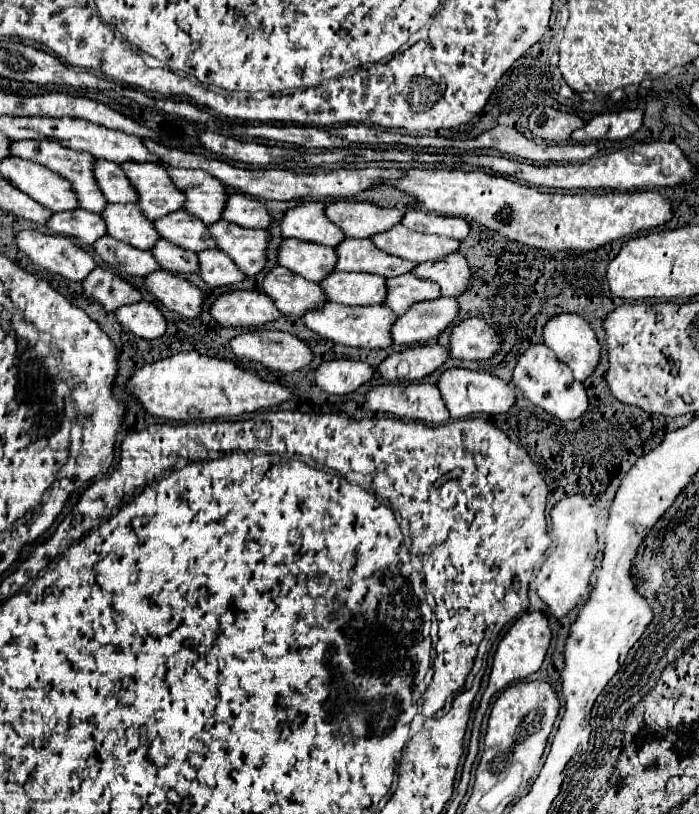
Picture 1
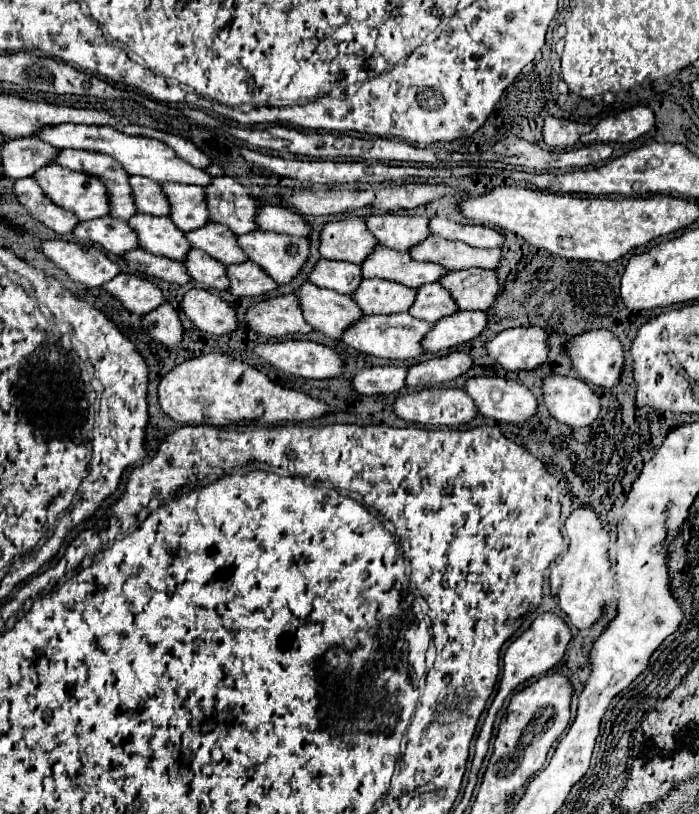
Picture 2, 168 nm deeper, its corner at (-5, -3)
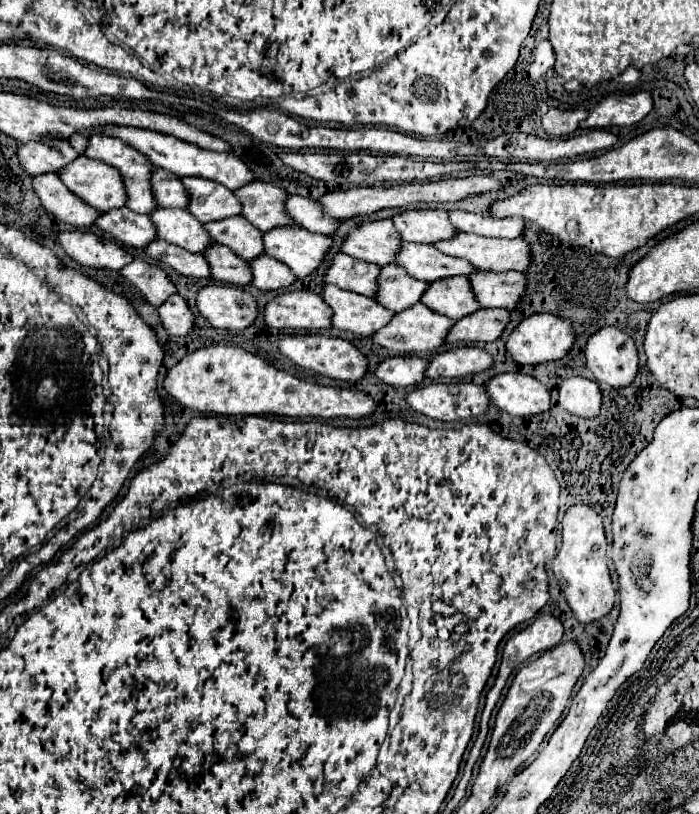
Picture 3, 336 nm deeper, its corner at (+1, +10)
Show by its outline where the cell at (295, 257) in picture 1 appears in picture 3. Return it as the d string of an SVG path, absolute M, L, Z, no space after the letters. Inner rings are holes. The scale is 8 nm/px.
M338 253L332 259L330 267L326 269L324 283L374 297L378 271L380 271L380 267L374 265L374 263L358 261L358 259L352 259L350 255L346 255L346 253Z

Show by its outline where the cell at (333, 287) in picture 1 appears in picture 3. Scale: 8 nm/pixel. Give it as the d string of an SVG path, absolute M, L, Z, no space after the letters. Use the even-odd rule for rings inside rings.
M384 265L378 275L378 287L376 287L376 301L382 303L382 307L398 313L414 303L420 301L422 293L426 291L428 283L422 283L398 265Z

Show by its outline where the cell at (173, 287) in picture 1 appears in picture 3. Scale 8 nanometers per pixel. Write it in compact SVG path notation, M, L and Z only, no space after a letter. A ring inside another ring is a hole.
M200 287L196 291L196 309L204 319L220 329L246 329L256 319L256 299L240 287Z

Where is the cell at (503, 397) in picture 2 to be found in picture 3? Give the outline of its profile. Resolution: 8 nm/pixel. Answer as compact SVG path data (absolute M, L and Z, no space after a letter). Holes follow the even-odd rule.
M500 373L486 383L490 401L516 417L530 417L550 409L548 389L532 375Z

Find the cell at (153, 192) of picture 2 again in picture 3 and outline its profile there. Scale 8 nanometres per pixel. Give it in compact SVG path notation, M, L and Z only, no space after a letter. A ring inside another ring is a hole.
M156 169L152 171L152 195L160 207L166 205L182 205L186 207L186 189L180 183L180 177L176 177L170 171Z

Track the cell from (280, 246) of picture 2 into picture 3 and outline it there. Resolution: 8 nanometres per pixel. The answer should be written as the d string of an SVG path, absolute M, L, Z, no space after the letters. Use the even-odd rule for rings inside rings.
M298 225L274 227L262 233L264 251L286 263L298 279L310 275L322 261L326 249L330 247L330 237L320 233L310 233Z

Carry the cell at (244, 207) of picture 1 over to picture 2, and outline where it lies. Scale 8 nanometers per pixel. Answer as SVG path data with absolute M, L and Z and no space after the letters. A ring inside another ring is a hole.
M272 204L262 206L256 214L256 222L260 230L272 230L278 234L292 234L304 238L310 236L310 226L304 220L304 216L284 206L272 206Z

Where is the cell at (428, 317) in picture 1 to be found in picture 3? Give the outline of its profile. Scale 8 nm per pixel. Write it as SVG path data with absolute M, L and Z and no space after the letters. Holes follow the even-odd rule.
M478 309L462 319L458 319L450 331L446 333L446 345L458 343L458 341L494 341L502 335L504 327L508 323L508 311L506 309Z

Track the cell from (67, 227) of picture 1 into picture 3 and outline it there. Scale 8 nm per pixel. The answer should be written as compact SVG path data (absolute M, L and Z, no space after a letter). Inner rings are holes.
M126 207L110 209L102 213L94 221L94 225L100 231L108 231L118 243L126 247L134 247L134 249L146 247L146 243L150 243L150 239L156 237L154 225L150 223L148 215L128 211Z

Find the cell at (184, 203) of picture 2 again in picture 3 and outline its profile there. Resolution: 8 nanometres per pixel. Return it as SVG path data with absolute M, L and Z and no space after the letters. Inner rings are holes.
M182 177L180 181L190 197L188 211L200 223L218 221L240 213L240 203L234 199L234 193L220 183L202 177Z

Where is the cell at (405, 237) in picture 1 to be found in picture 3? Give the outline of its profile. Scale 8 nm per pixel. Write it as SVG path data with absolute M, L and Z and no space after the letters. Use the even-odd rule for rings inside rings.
M458 231L452 239L432 243L446 255L470 261L476 269L526 271L530 247L518 239L490 239Z

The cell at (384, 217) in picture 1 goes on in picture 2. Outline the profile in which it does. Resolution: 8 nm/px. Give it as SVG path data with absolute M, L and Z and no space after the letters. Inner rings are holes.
M370 216L366 218L366 226L378 238L380 246L400 252L408 252L430 236L428 218L424 216Z

